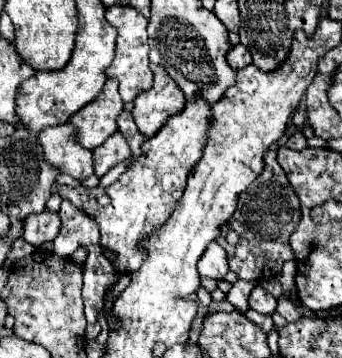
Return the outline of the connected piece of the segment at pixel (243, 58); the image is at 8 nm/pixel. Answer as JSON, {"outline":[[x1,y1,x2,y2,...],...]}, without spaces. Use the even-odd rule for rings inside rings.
{"outline":[[239,43,239,45,235,45,235,47,229,51,227,61,229,61,235,69,243,69,243,67,247,67,247,65,251,63,251,55,247,53,247,47]]}

